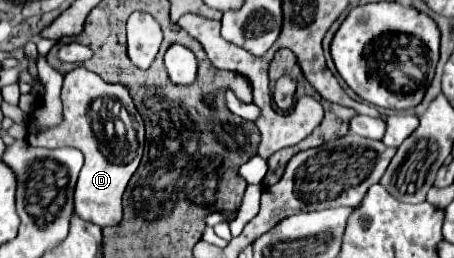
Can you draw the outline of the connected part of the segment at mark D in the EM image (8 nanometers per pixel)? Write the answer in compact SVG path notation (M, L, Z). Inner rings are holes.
M74 68L64 76L62 86L62 104L64 104L64 120L60 126L46 130L42 134L30 136L28 144L32 146L44 146L44 148L62 148L72 146L78 148L84 154L84 166L78 176L76 194L74 194L74 208L80 218L86 222L98 224L102 228L106 226L118 226L122 218L122 196L124 190L140 166L142 158L142 138L132 140L128 134L120 134L116 126L116 116L112 116L112 104L115 100L121 102L126 110L138 122L136 133L145 133L143 120L136 110L128 89L119 84L104 82L98 74L86 70L86 68Z

